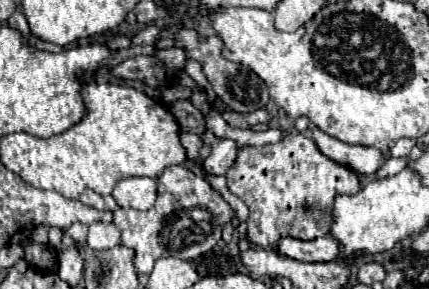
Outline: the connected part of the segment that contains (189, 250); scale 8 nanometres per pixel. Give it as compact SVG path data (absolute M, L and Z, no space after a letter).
M170 165L158 177L158 199L150 211L118 209L114 211L114 225L122 231L122 245L136 251L138 273L150 273L154 261L160 257L196 259L210 251L222 237L222 227L234 217L234 209L222 195L208 185L204 177L194 175L182 165Z

